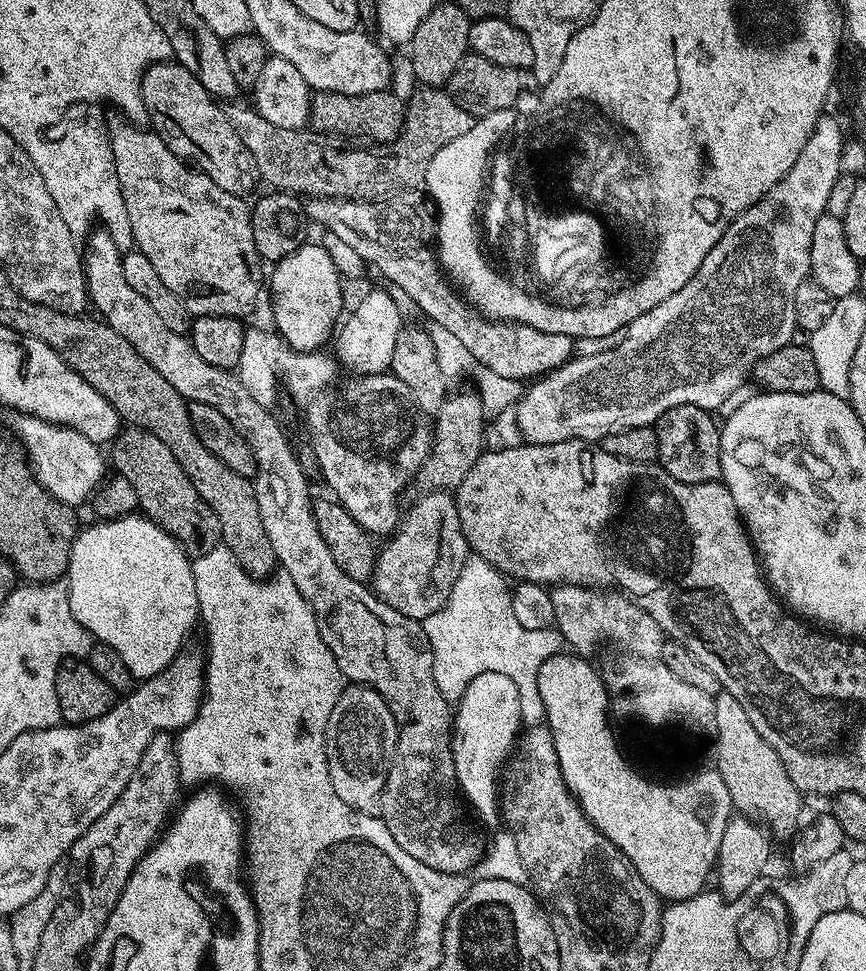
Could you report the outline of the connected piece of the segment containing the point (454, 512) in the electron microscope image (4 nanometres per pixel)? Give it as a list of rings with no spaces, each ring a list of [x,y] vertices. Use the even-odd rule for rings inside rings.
[[[425,491],[422,496],[424,497],[408,513],[403,513],[402,519],[391,537],[393,540],[385,548],[379,549],[370,581],[371,591],[375,592],[381,602],[398,610],[398,614],[402,614],[406,618],[421,622],[444,605],[444,597],[450,594],[458,574],[465,571],[467,564],[464,563],[467,562],[468,556],[470,557],[467,541],[463,535],[456,534],[460,532],[460,519],[455,495],[451,491]],[[439,560],[440,592],[436,589],[436,563]]]

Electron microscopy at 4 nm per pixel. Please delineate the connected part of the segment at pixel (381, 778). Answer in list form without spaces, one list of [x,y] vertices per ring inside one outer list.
[[[354,683],[344,687],[324,727],[324,745],[334,794],[338,794],[346,806],[371,813],[379,805],[388,767],[396,753],[397,731],[390,706],[373,688]]]

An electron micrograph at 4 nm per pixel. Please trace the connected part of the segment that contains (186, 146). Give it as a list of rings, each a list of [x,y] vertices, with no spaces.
[[[175,62],[149,66],[140,83],[140,97],[151,131],[160,135],[173,154],[205,172],[214,186],[222,186],[230,194],[240,196],[251,190],[256,163],[250,150],[242,146],[242,138],[238,138],[225,109],[186,66]]]

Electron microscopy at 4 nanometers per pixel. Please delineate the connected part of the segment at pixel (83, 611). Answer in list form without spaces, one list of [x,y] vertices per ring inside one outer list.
[[[129,514],[127,516],[120,516],[117,520],[92,522],[89,528],[81,527],[76,533],[76,541],[72,543],[72,549],[70,550],[66,583],[68,586],[68,597],[72,601],[73,618],[76,620],[77,625],[83,631],[85,628],[93,636],[91,638],[93,641],[118,650],[118,654],[122,654],[122,662],[126,662],[126,666],[130,666],[130,674],[137,681],[149,680],[154,674],[166,670],[166,666],[170,666],[170,662],[174,662],[174,658],[181,655],[183,648],[180,647],[187,642],[188,635],[192,632],[192,627],[195,624],[197,627],[198,624],[200,607],[198,606],[196,591],[194,590],[192,560],[175,538],[170,534],[166,534],[166,530],[159,528],[153,520],[148,519],[143,514]]]

